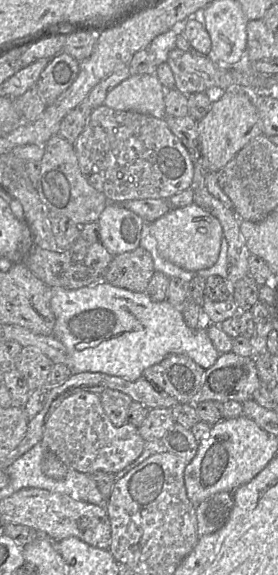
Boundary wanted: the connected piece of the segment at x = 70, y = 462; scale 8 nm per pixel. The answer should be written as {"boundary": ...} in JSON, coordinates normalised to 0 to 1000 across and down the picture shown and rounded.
{"boundary":[[[288,680],[227,694],[198,710],[158,741],[147,770],[245,816],[327,826],[349,819],[424,823],[507,791],[525,767],[468,736],[410,741],[367,708],[356,685]]]}

